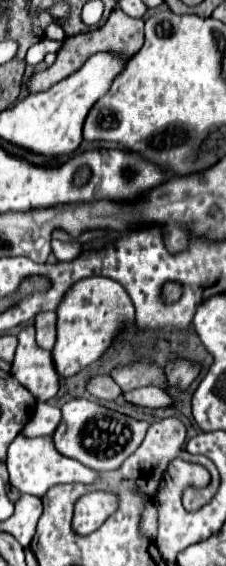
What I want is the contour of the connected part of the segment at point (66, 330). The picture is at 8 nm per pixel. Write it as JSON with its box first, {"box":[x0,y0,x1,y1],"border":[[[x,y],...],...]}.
{"box":[52,277,134,377],"border":[[[88,277],[74,283],[58,309],[58,339],[52,349],[54,365],[60,377],[70,377],[86,365],[98,361],[116,337],[134,323],[134,305],[126,289],[106,277]]]}

